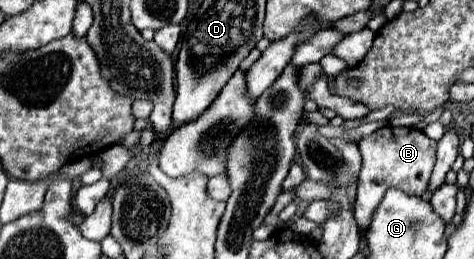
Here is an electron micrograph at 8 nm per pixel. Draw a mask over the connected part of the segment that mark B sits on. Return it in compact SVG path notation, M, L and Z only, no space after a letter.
M383 127L369 135L367 139L361 139L359 151L363 157L361 171L357 180L357 194L355 199L355 221L361 231L365 231L371 223L373 211L381 203L383 195L391 187L405 187L407 195L423 195L427 191L429 175L435 165L435 151L437 141L429 139L423 131L413 127Z

